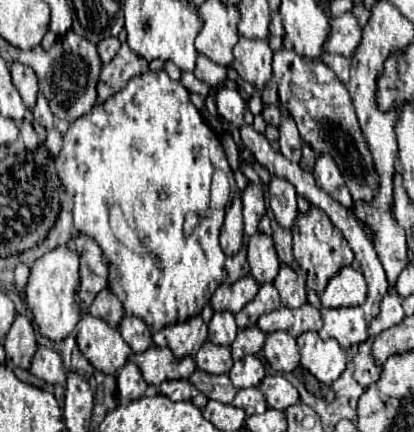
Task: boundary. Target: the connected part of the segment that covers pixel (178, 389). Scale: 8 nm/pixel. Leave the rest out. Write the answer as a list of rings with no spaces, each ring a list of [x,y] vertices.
[[[186,379],[164,381],[158,385],[158,393],[166,395],[172,401],[192,401],[200,409],[204,409],[204,405],[208,403],[208,399],[198,389],[194,389],[194,385],[190,385]]]

